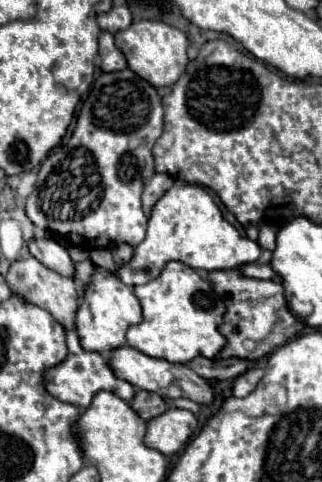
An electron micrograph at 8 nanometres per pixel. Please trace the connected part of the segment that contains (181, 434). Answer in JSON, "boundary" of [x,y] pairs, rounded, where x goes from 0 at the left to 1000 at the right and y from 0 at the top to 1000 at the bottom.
{"boundary":[[[525,846],[494,867],[457,876],[450,921],[500,942],[525,946],[556,938],[612,888],[612,867],[599,855],[568,846]]]}

